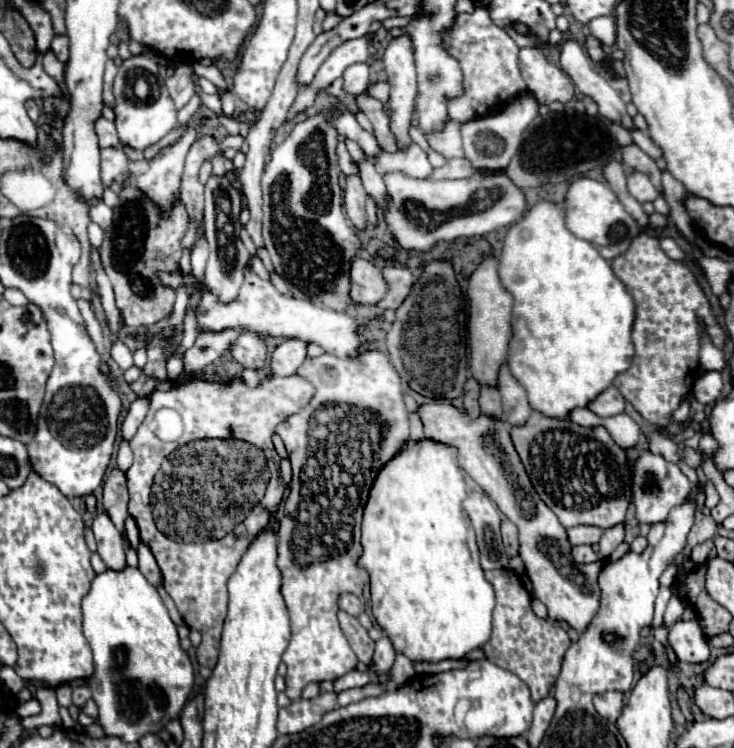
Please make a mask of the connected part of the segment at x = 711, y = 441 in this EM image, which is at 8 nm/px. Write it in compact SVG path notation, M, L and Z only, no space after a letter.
M710 433L702 435L702 439L700 439L700 451L702 451L702 455L704 457L712 457L716 453L716 449L718 449L718 441Z

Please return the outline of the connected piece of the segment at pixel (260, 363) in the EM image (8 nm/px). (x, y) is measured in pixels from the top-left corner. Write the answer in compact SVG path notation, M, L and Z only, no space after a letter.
M248 331L232 345L232 357L246 369L262 369L266 363L266 343L260 333Z

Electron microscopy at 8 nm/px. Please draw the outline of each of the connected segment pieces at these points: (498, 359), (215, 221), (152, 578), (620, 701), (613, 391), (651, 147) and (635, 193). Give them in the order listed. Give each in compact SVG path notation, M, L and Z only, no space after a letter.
M484 259L478 269L468 279L468 295L470 295L470 371L472 377L484 387L498 385L498 371L506 363L508 345L512 339L512 299L510 293L502 287L496 271L498 263L494 259Z
M210 177L206 183L206 209L204 209L206 225L204 235L210 247L208 267L206 267L206 287L210 293L218 297L220 303L232 303L238 297L238 289L244 281L244 267L250 261L250 255L240 239L240 197L230 187L224 177Z
M140 541L138 545L138 559L140 559L140 573L152 583L152 585L160 585L162 583L162 575L160 575L160 569L158 569L158 563L150 551L150 547L146 543Z
M606 691L606 693L594 697L596 711L610 723L616 723L618 715L622 711L622 705L624 705L624 693L620 693L620 691Z
M612 385L612 387L608 387L604 393L600 393L588 407L590 407L594 413L602 415L602 417L610 417L610 415L624 413L626 401L624 401L624 397L620 395L620 391Z
M634 129L632 131L632 139L634 139L634 143L642 149L642 151L646 151L652 159L658 159L658 157L662 157L662 151L652 143L652 139L646 135L646 133L642 133L642 131L638 131L638 129Z
M632 171L626 179L628 183L628 191L630 195L640 201L640 203L646 203L646 201L654 201L658 197L658 191L654 189L654 185L650 183L650 179L646 175L642 175L640 171Z

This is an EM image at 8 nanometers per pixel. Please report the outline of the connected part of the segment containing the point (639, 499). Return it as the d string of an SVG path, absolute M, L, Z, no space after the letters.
M642 451L630 463L632 463L632 469L634 469L634 475L632 475L632 495L634 495L634 499L632 501L636 505L636 515L642 523L660 523L668 517L670 509L690 501L692 485L676 463L670 463L664 457L654 455L650 451Z

